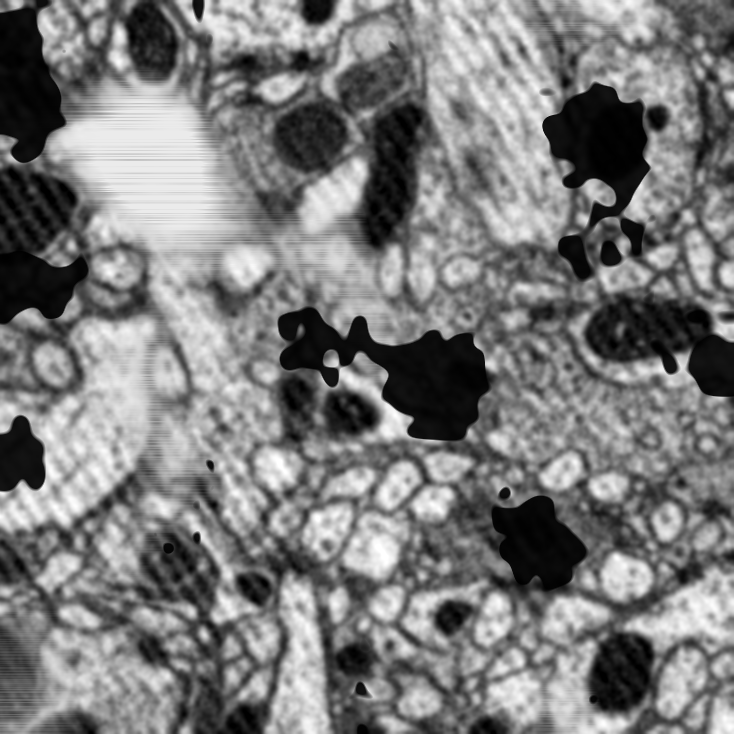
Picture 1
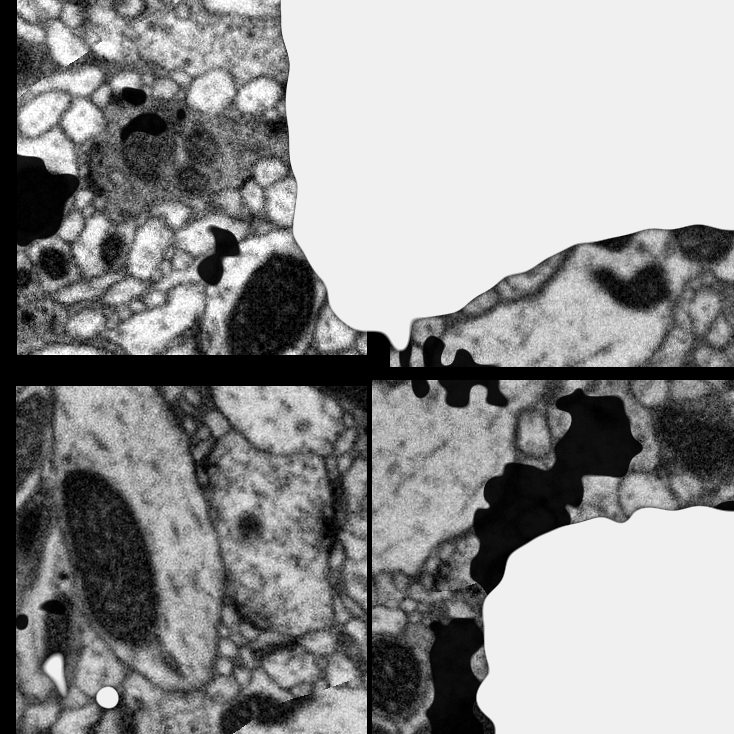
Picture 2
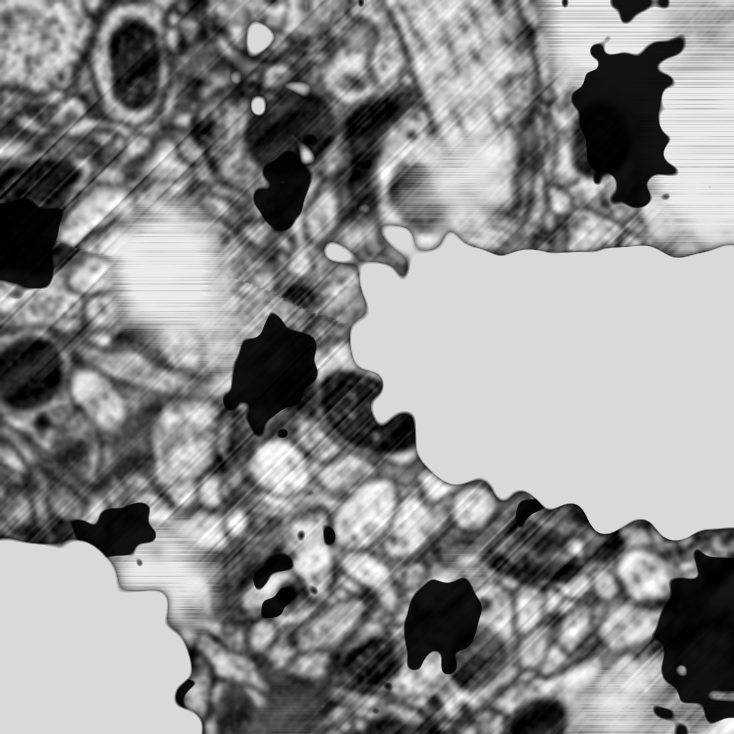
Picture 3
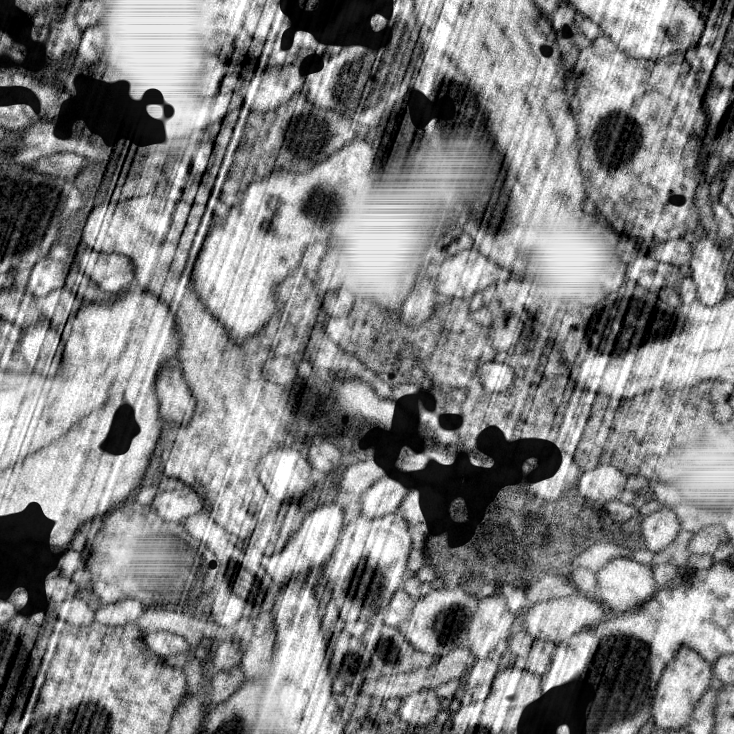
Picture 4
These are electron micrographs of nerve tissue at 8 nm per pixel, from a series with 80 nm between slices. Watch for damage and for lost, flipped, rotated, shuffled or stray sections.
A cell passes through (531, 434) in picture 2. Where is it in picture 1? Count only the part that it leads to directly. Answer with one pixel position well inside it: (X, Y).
(169, 378)

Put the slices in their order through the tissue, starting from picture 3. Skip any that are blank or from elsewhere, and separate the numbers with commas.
3, 1, 4, 2

